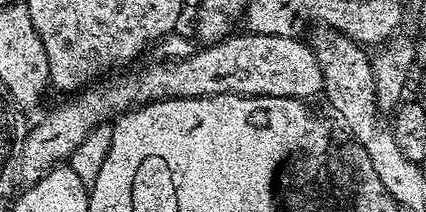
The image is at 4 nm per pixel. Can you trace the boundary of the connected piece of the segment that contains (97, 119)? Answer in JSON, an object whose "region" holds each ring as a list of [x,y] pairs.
{"region":[[[246,30],[238,34],[230,34],[216,44],[200,47],[194,55],[184,60],[160,59],[159,64],[151,64],[140,72],[131,72],[112,84],[103,84],[100,88],[90,87],[78,98],[71,98],[68,104],[51,112],[39,125],[28,131],[23,143],[21,161],[21,180],[24,185],[36,184],[51,168],[58,168],[70,161],[71,155],[85,138],[97,126],[108,123],[116,114],[122,114],[141,104],[149,104],[152,100],[184,100],[185,98],[201,98],[202,96],[272,96],[276,100],[310,101],[310,96],[319,96],[323,91],[323,71],[315,57],[314,47],[307,44],[298,35],[278,36],[277,34],[257,34]]]}

